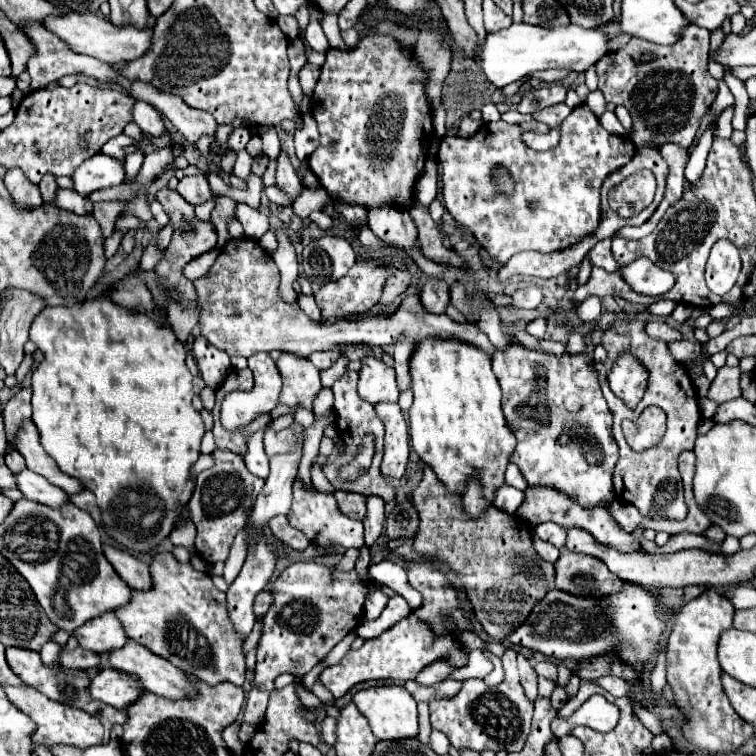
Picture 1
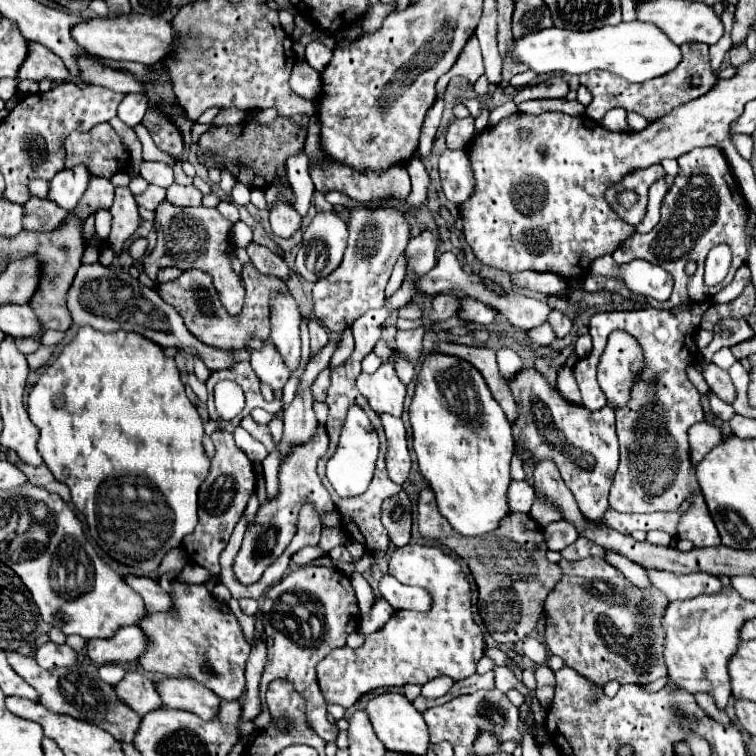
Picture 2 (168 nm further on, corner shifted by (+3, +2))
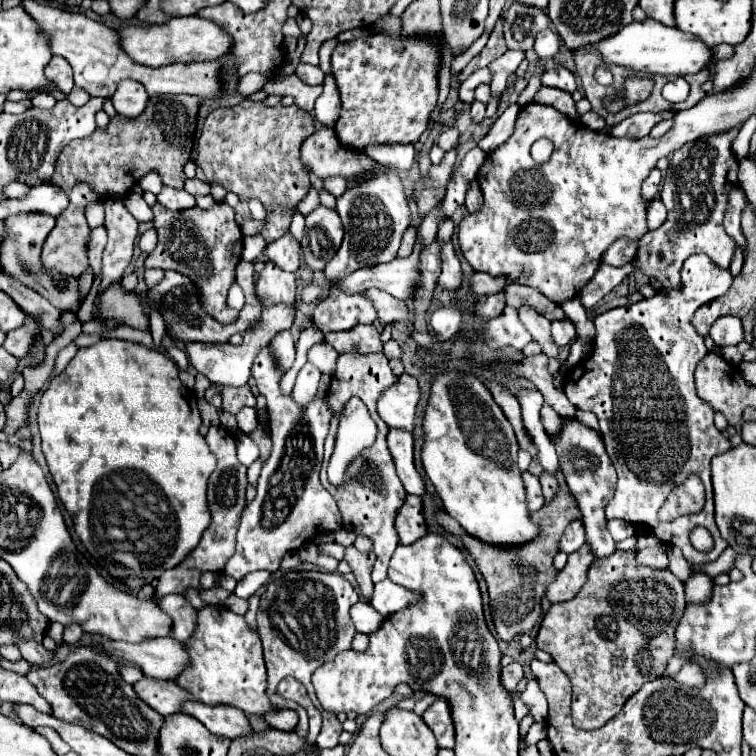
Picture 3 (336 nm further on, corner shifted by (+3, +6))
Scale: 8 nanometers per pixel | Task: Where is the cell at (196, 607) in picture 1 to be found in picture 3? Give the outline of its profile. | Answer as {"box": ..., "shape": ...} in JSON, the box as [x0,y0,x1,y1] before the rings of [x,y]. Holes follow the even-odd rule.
{"box":[178,605,276,715],"shape":[[[208,605],[202,611],[198,611],[198,627],[194,635],[186,643],[186,651],[190,655],[190,665],[182,671],[178,677],[178,685],[198,697],[206,705],[230,705],[246,715],[266,715],[270,711],[276,711],[266,695],[266,667],[262,657],[262,645],[256,631],[248,627],[242,615],[232,613],[226,607]]]}

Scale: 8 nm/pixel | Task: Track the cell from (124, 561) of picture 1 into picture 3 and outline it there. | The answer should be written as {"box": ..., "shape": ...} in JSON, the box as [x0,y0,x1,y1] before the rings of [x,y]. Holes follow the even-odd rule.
{"box":[158,595,198,643],"shape":[[[170,595],[170,597],[162,597],[158,601],[160,609],[164,609],[172,621],[172,637],[180,643],[186,643],[192,633],[196,631],[196,621],[198,621],[198,611],[182,597],[182,595]]]}

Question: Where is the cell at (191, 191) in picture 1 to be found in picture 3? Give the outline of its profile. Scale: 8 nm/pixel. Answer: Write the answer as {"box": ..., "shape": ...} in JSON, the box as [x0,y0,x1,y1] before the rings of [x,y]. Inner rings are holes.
{"box":[156,187,196,211],"shape":[[[164,187],[160,195],[156,195],[156,199],[160,205],[164,205],[170,211],[190,209],[196,205],[196,199],[190,193],[186,193],[184,189],[172,189],[172,187]]]}

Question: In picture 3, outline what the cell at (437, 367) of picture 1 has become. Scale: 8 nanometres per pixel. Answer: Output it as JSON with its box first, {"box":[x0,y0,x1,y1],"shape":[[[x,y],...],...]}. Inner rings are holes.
{"box":[422,373,540,547],"shape":[[[460,373],[436,375],[432,383],[432,395],[424,417],[426,441],[422,447],[422,463],[428,479],[436,487],[446,511],[454,517],[462,529],[494,547],[520,547],[526,541],[534,541],[540,535],[538,525],[530,521],[524,481],[516,463],[518,441],[512,425],[504,417],[502,409],[492,399],[490,391],[476,379]]]}

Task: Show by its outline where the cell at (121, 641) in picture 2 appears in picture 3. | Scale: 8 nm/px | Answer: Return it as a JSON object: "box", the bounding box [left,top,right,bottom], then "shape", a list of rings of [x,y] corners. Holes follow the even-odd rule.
{"box":[104,637,190,681],"shape":[[[172,637],[146,639],[136,645],[124,641],[110,641],[104,645],[104,651],[112,653],[112,657],[116,659],[138,665],[146,677],[158,681],[176,681],[176,677],[190,663],[184,645],[180,645]]]}

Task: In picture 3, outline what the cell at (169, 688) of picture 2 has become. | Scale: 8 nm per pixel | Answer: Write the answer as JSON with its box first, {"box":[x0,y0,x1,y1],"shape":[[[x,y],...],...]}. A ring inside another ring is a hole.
{"box":[184,701,252,739],"shape":[[[188,701],[184,705],[184,713],[196,717],[210,733],[214,733],[218,737],[240,739],[240,737],[252,735],[252,727],[240,709],[232,709],[226,705],[210,707],[204,703]]]}

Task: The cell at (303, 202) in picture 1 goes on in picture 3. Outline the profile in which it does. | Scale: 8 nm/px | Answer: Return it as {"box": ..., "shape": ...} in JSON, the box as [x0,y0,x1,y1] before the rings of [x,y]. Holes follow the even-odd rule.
{"box":[302,127,376,179],"shape":[[[328,127],[316,131],[304,141],[302,161],[322,179],[334,175],[354,179],[356,175],[370,171],[376,165],[370,157],[352,149],[348,151],[344,149],[344,145],[340,147],[340,141],[336,141],[336,133]]]}

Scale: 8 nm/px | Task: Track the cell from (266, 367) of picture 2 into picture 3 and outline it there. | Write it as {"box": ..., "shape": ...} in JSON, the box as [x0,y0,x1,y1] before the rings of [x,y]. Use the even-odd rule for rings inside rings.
{"box":[270,331,294,371],"shape":[[[280,331],[272,339],[270,347],[274,349],[276,359],[282,365],[282,369],[288,371],[292,367],[292,363],[294,363],[294,339],[292,339],[292,333],[290,331]]]}

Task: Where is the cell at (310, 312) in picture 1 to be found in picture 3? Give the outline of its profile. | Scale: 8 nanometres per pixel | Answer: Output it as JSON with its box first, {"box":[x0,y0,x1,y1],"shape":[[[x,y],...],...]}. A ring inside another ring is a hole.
{"box":[294,365,320,405],"shape":[[[304,365],[296,377],[296,385],[294,385],[294,399],[298,405],[306,405],[314,393],[318,391],[318,381],[320,381],[320,371],[316,367],[308,367]]]}

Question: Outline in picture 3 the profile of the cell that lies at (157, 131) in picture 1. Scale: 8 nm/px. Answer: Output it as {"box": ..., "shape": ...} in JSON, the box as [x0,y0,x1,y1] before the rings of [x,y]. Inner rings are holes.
{"box":[112,79,148,119],"shape":[[[132,79],[120,81],[116,93],[112,95],[114,109],[128,119],[138,117],[144,111],[146,101],[148,101],[148,93],[146,93],[144,85],[140,85],[138,81],[132,81]]]}

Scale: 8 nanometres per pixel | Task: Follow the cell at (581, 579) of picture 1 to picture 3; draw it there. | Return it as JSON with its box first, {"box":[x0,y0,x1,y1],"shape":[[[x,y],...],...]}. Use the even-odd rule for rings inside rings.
{"box":[536,551,684,729],"shape":[[[614,551],[610,557],[592,561],[588,581],[572,601],[550,607],[536,643],[552,655],[572,683],[572,719],[576,727],[600,729],[620,713],[632,693],[644,683],[664,675],[668,659],[674,655],[674,633],[684,615],[684,605],[684,583],[680,583],[670,569],[652,569],[636,563],[636,551]]]}

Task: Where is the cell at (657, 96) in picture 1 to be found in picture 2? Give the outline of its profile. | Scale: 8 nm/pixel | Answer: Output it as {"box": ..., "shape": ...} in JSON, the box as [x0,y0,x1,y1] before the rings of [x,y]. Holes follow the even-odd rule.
{"box":[580,43,718,123],"shape":[[[684,43],[680,45],[680,49],[684,57],[680,65],[672,69],[672,73],[664,73],[644,83],[628,83],[622,77],[616,77],[614,73],[608,73],[608,71],[592,71],[586,75],[580,75],[580,83],[588,87],[594,97],[592,103],[586,107],[586,115],[592,117],[594,121],[602,121],[606,111],[614,107],[624,107],[626,111],[636,111],[638,115],[646,117],[652,123],[668,115],[672,109],[706,95],[718,83],[718,77],[710,69],[709,46],[705,43]]]}

